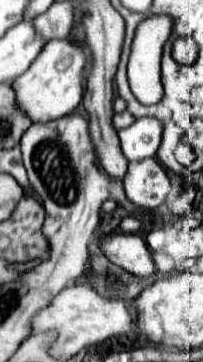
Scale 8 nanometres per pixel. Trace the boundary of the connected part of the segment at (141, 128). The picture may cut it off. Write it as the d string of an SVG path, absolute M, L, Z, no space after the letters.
M139 118L129 128L119 130L121 150L127 160L143 160L155 156L161 146L163 124L157 118Z

